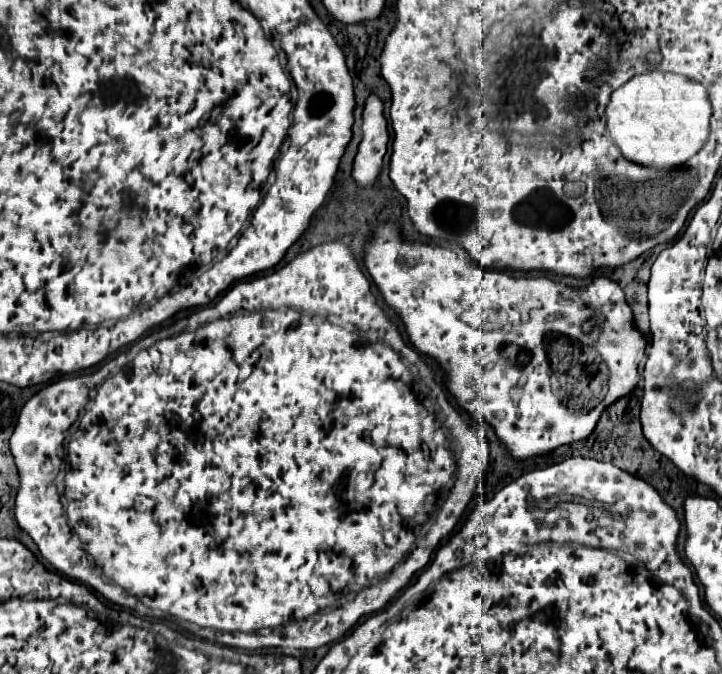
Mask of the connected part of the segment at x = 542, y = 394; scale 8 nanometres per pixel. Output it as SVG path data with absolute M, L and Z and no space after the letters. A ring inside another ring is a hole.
M385 224L383 228L376 230L372 240L365 246L364 264L384 302L391 304L391 306L397 310L397 314L401 316L401 320L403 320L403 324L405 324L405 330L407 330L407 334L409 334L409 340L413 342L415 349L420 354L432 358L438 368L447 372L447 388L449 388L449 392L455 396L457 404L467 412L466 414L469 415L472 422L477 422L481 425L484 425L484 422L485 424L491 424L491 426L495 428L497 438L503 442L503 446L509 450L509 454L511 454L513 458L517 458L517 460L531 458L531 456L537 456L537 454L547 454L547 452L555 450L557 446L571 444L571 442L575 442L575 440L587 438L587 436L593 432L593 428L595 428L595 424L597 424L597 420L599 420L599 416L601 416L601 410L603 410L605 406L609 406L611 402L615 402L617 398L627 396L627 394L637 386L637 364L639 364L641 356L645 354L645 338L643 338L643 334L637 330L637 326L635 326L635 322L633 322L633 314L631 314L631 308L629 308L629 304L627 304L627 300L625 300L623 290L621 290L617 284L613 284L611 279L603 274L597 273L587 288L571 287L571 294L568 292L565 293L564 296L564 294L559 294L559 290L560 292L564 292L565 285L562 282L546 282L538 287L538 278L526 275L512 276L503 270L490 271L490 269L483 268L483 266L479 266L479 264L471 260L465 250L459 246L457 246L455 250L433 243L403 242L401 236L399 236L397 226L393 226L393 224ZM545 334L569 334L569 338L573 338L573 340L583 340L583 344L589 344L589 346L599 348L599 354L601 354L603 362L605 362L607 368L609 368L607 394L603 396L603 400L599 402L599 406L593 406L593 408L589 408L589 410L579 410L579 408L573 408L573 406L563 404L563 402L555 396L555 392L553 392L553 388L551 388L551 382L549 382L549 358L547 358L547 350L545 350L545 342L543 342L543 340L545 340Z

